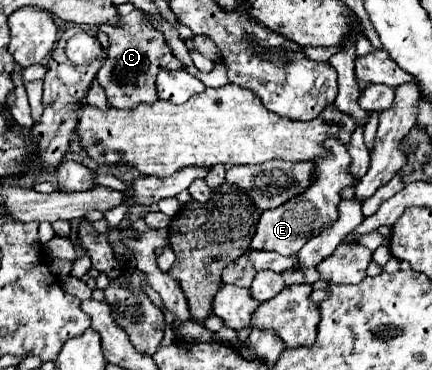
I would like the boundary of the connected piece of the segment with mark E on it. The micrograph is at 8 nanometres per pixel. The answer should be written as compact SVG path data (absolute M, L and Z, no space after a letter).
M331 139L331 143L327 143L327 155L323 159L315 159L315 169L317 171L315 171L313 187L309 187L307 193L297 195L295 199L287 201L285 205L265 211L261 215L257 233L255 233L249 249L253 249L253 251L275 251L275 253L281 253L281 255L293 255L313 235L327 229L337 219L337 203L341 201L339 191L347 185L353 185L353 179L347 171L349 163L351 163L351 157L349 157L347 149L341 143L335 143L335 139Z

